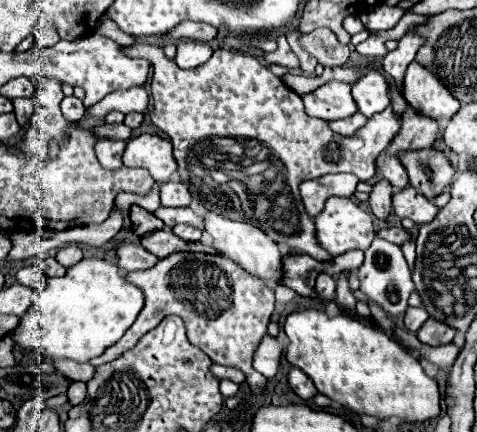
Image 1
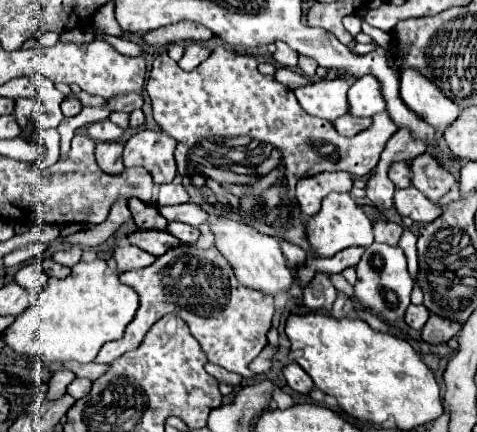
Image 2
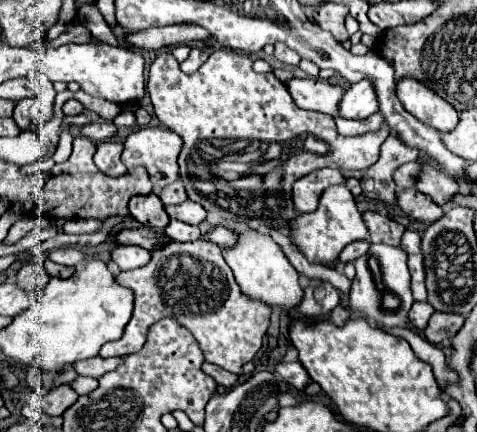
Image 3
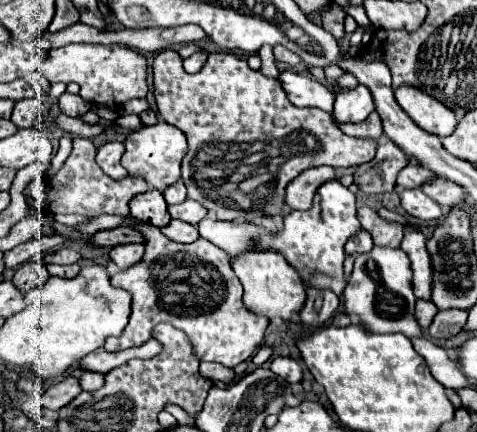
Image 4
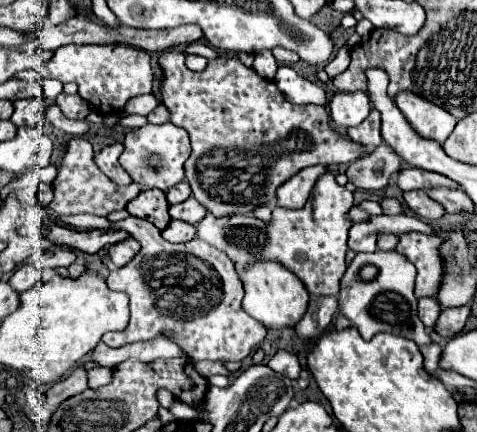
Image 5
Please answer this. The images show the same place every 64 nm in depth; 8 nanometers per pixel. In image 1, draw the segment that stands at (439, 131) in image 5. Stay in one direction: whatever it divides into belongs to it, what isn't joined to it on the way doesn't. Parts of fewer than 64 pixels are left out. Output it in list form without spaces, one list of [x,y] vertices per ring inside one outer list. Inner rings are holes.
[[[416,60],[410,62],[406,70],[404,98],[418,112],[442,122],[450,120],[460,108],[460,102],[450,94],[444,82]]]

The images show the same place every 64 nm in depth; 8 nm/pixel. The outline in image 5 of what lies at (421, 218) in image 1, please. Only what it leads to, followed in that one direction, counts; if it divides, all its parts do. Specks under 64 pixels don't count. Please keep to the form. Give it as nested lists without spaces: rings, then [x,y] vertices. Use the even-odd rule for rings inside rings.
[[[410,190],[410,192],[404,192],[404,202],[422,220],[440,220],[444,216],[444,212],[446,212],[438,202],[434,202],[426,194],[426,190]]]

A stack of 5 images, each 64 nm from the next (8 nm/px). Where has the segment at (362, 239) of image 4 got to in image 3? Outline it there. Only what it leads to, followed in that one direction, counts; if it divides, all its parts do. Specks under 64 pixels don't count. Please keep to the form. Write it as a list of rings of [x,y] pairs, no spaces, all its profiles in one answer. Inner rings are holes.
[[[352,242],[352,244],[348,244],[348,246],[340,252],[340,256],[336,258],[336,264],[332,264],[330,268],[340,268],[340,266],[346,264],[346,262],[354,262],[354,260],[360,258],[362,254],[366,254],[368,248],[370,248],[370,242]]]

